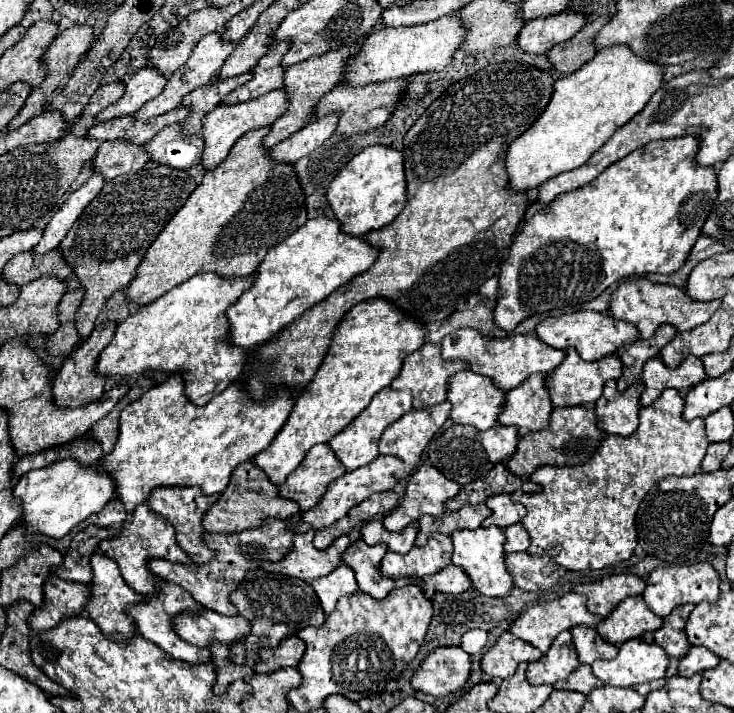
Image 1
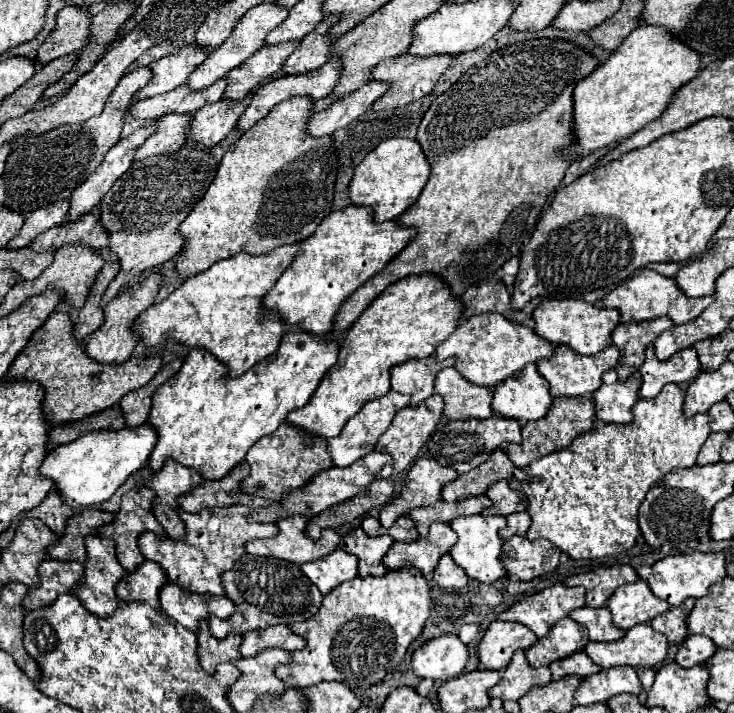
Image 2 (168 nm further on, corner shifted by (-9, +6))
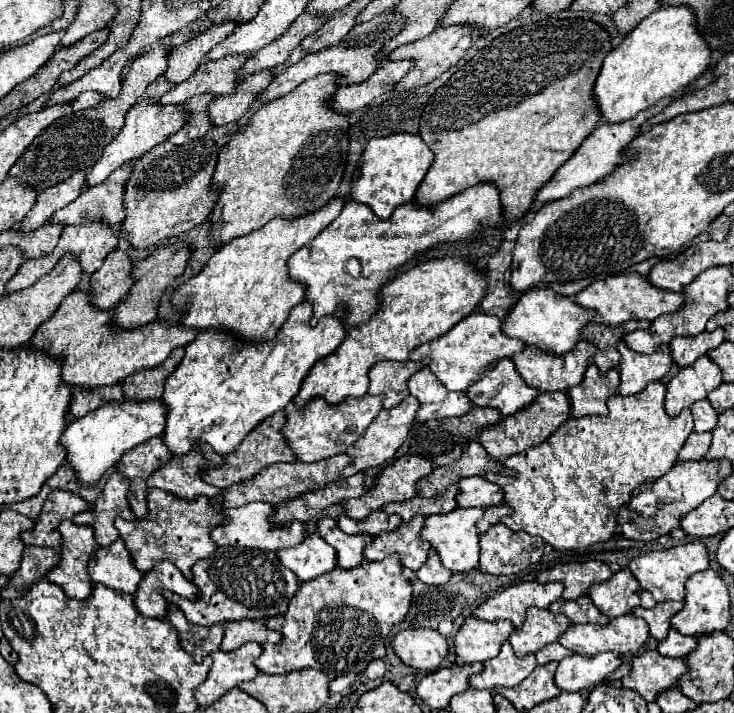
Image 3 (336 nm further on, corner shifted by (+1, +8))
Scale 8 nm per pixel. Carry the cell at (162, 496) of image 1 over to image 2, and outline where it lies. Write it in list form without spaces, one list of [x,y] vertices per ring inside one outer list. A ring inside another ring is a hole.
[[[168,460],[158,474],[152,474],[148,468],[144,468],[140,470],[140,476],[144,484],[148,484],[158,496],[154,502],[154,512],[166,534],[172,540],[184,540],[186,526],[178,516],[178,498],[204,484],[204,478],[196,470],[176,464],[174,460]]]

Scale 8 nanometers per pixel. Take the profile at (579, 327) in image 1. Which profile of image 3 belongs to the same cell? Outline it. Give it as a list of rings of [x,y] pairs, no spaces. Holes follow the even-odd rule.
[[[532,288],[520,296],[520,300],[510,308],[502,320],[502,330],[510,338],[518,338],[528,346],[536,346],[546,352],[566,354],[582,338],[582,328],[594,318],[594,310],[576,306],[572,298],[552,292],[550,288]]]

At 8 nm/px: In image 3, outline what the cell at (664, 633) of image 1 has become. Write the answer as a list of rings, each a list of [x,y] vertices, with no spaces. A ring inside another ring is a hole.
[[[682,600],[676,602],[660,602],[650,610],[644,608],[634,608],[634,614],[644,618],[648,622],[650,628],[650,636],[654,636],[656,640],[664,640],[668,630],[670,630],[670,618],[684,606]]]

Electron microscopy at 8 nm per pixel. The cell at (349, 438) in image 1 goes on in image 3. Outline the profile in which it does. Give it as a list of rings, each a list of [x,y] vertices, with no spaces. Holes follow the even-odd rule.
[[[364,394],[362,398],[346,398],[346,402],[340,402],[338,406],[330,406],[324,398],[316,398],[314,402],[302,406],[302,410],[298,410],[294,402],[290,402],[284,408],[286,424],[282,426],[282,436],[298,462],[318,462],[346,452],[364,434],[364,430],[380,410],[382,398],[370,394]]]

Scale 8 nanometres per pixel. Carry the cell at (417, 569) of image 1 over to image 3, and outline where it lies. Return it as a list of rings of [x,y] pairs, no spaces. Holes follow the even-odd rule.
[[[414,516],[408,524],[400,524],[398,530],[392,532],[382,532],[374,536],[374,542],[366,546],[364,558],[366,560],[382,560],[386,554],[398,554],[400,564],[418,570],[426,558],[428,558],[428,542],[420,540],[420,530],[424,526],[424,516]]]

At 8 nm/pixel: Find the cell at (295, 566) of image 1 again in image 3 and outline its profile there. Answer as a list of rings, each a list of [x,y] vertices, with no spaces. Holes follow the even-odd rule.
[[[252,502],[252,504],[246,504],[242,508],[224,510],[222,514],[224,514],[224,522],[210,532],[210,538],[218,546],[246,546],[246,548],[260,548],[260,550],[276,552],[280,548],[296,546],[304,540],[302,522],[290,522],[288,526],[282,526],[282,528],[272,524],[270,516],[274,514],[274,506],[270,506],[266,502]]]

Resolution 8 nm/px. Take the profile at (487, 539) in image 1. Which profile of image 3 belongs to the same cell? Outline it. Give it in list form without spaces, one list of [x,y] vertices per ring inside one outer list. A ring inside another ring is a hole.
[[[456,508],[450,514],[434,514],[426,516],[424,528],[420,530],[420,538],[426,540],[440,556],[442,564],[450,572],[466,572],[472,568],[478,568],[478,558],[480,558],[480,546],[478,546],[478,530],[476,530],[476,520],[482,518],[484,510],[482,508]]]

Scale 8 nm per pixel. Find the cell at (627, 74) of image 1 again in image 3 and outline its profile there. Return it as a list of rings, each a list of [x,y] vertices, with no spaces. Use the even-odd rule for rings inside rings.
[[[664,6],[646,16],[606,58],[594,86],[604,122],[622,122],[654,106],[658,100],[686,88],[710,66],[710,46],[696,28],[696,14],[688,6]]]

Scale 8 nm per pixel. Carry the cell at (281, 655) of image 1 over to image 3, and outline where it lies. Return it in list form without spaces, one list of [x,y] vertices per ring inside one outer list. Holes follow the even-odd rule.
[[[244,618],[242,622],[224,622],[224,638],[222,638],[220,650],[232,652],[246,642],[258,642],[258,644],[274,642],[276,644],[280,638],[282,634],[268,630],[264,622],[254,622],[254,620]]]

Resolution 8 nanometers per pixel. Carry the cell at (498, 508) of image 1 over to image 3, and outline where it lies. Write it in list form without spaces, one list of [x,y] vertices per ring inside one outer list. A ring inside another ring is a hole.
[[[482,476],[462,478],[462,482],[458,482],[456,502],[460,508],[498,506],[498,504],[502,504],[502,500],[504,500],[502,488],[498,484],[484,480]]]

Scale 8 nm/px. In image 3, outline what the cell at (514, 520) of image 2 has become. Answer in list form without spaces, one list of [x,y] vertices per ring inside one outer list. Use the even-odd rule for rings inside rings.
[[[502,504],[502,506],[490,506],[490,508],[486,508],[484,510],[484,516],[482,516],[482,520],[478,520],[476,522],[476,526],[478,526],[478,532],[482,534],[482,532],[486,532],[490,526],[494,526],[496,522],[500,522],[500,518],[502,516],[508,516],[512,510],[506,506],[506,504]]]

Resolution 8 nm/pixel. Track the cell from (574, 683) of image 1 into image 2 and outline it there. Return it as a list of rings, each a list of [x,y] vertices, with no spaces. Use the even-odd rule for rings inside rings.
[[[576,652],[574,656],[568,656],[568,660],[558,660],[556,664],[550,664],[554,680],[560,680],[564,676],[590,676],[600,672],[602,668],[596,666],[586,652]]]

